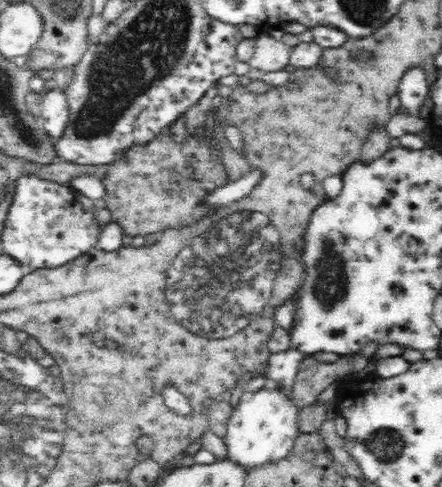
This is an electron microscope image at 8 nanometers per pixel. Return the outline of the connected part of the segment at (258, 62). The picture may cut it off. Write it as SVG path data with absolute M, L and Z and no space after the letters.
M260 35L255 37L255 47L248 64L251 68L268 71L284 70L287 65L289 46L277 41L273 35Z

